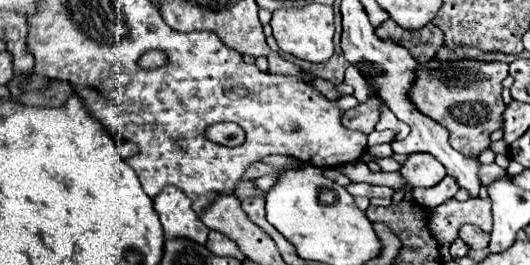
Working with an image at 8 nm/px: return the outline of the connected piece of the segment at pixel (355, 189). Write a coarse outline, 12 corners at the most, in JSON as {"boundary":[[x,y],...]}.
{"boundary":[[355,184],[347,186],[351,196],[389,198],[395,194],[387,186]]}

